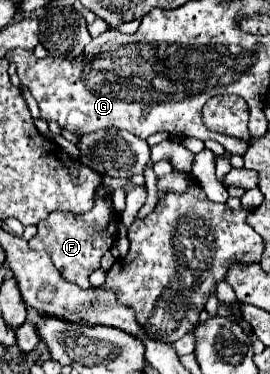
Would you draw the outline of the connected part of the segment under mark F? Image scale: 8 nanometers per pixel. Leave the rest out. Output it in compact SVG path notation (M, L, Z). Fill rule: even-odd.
M99 186L95 192L95 204L85 214L75 212L51 212L45 220L37 224L37 234L29 240L29 248L33 250L45 250L53 264L59 268L63 278L69 282L75 282L81 288L89 288L89 274L99 268L101 256L105 250L109 250L117 238L119 232L119 214L113 208L113 202L109 198L109 190L105 186Z

